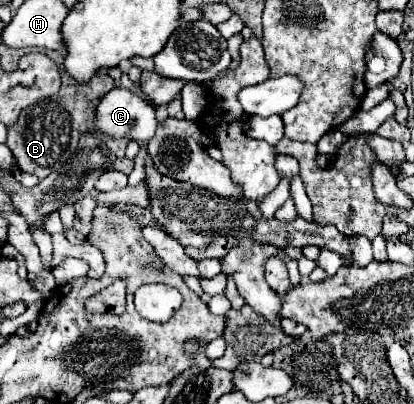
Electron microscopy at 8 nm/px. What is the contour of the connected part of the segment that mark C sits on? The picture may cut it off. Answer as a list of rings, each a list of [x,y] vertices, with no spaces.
[[[115,87],[101,99],[95,125],[109,137],[129,137],[145,145],[157,129],[157,119],[149,101],[129,89]]]

